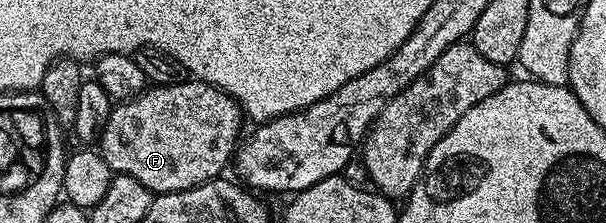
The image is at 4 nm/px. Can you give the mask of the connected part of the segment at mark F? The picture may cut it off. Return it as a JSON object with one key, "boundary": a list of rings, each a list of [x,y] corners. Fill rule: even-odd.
{"boundary":[[[189,78],[178,85],[147,87],[136,98],[115,103],[96,144],[104,162],[108,162],[117,175],[130,175],[151,194],[179,192],[219,179],[225,173],[222,171],[229,160],[231,163],[243,135],[242,120],[244,113],[241,106],[223,88]]]}

